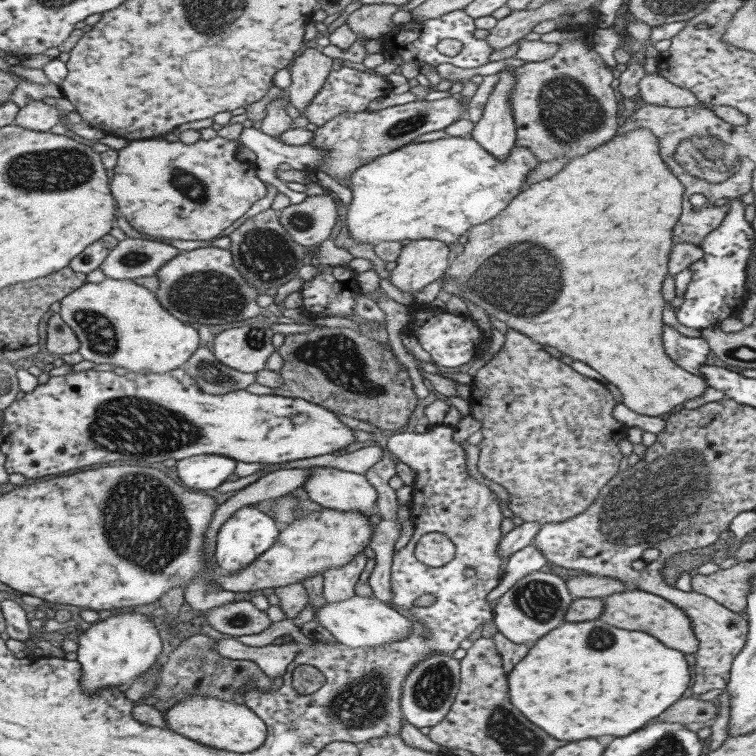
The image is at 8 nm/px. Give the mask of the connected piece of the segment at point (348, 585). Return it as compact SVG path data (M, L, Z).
M357 554L346 566L339 568L329 568L323 573L323 597L326 602L340 602L347 598L352 598L354 586L359 581L360 575L364 570L368 557Z

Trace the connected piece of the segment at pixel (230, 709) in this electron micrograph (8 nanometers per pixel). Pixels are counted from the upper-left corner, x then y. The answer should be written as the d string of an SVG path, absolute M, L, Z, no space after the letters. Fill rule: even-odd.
M193 693L183 702L173 705L170 710L164 712L164 719L170 730L194 742L238 754L260 748L267 737L265 722L247 705L201 696L201 693Z

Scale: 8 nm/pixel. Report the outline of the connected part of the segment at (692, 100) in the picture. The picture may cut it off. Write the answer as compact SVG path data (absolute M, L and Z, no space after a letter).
M657 72L645 74L639 82L639 95L648 104L658 104L672 108L700 105L700 101L690 89L676 86Z

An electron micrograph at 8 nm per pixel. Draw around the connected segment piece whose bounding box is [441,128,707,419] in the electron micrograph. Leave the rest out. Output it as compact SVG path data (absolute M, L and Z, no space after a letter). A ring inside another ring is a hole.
M637 128L630 132L614 135L608 143L598 146L584 156L568 161L562 167L561 172L555 176L536 182L518 193L518 196L510 201L501 214L497 214L484 224L470 227L466 232L467 241L464 244L464 251L453 256L453 265L446 270L449 279L441 289L441 296L448 298L455 294L462 299L467 298L475 306L482 306L488 315L495 316L518 332L523 332L534 342L554 346L570 358L589 364L590 368L618 388L622 394L623 404L628 409L650 417L662 419L669 417L685 402L704 395L707 388L707 383L700 376L680 368L665 353L663 347L663 312L666 303L662 297L662 282L668 274L668 256L671 253L670 248L674 245L672 232L683 211L684 193L685 186L670 172L670 167L660 156L658 137L651 130Z

